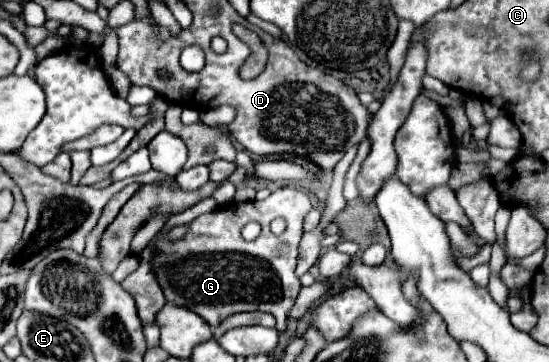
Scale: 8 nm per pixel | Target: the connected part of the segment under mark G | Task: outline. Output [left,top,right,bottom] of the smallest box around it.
[150,186,310,332]

